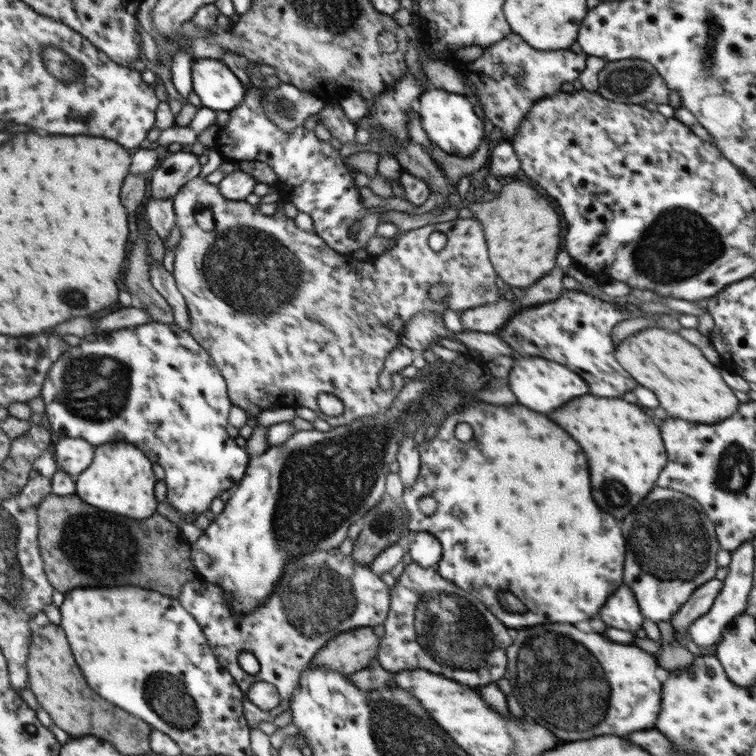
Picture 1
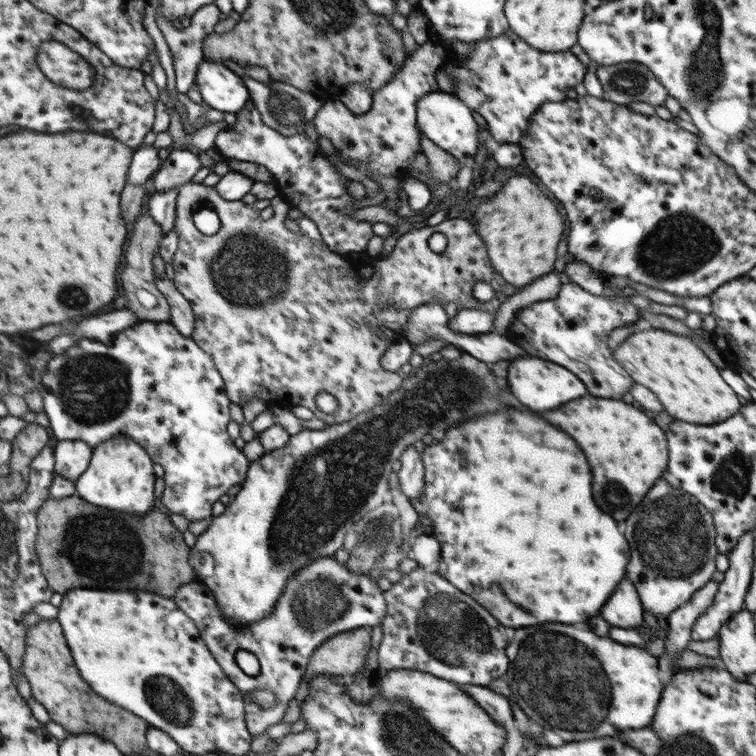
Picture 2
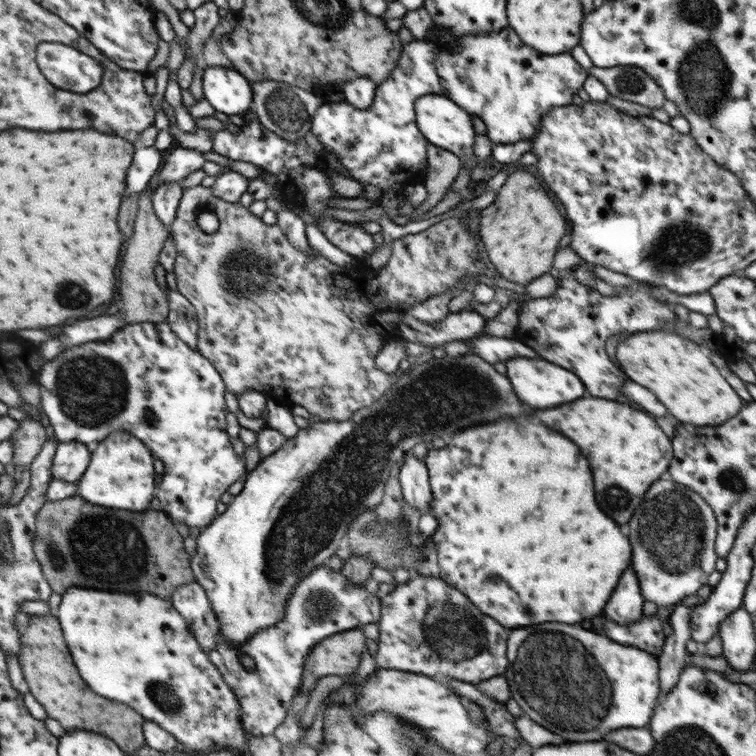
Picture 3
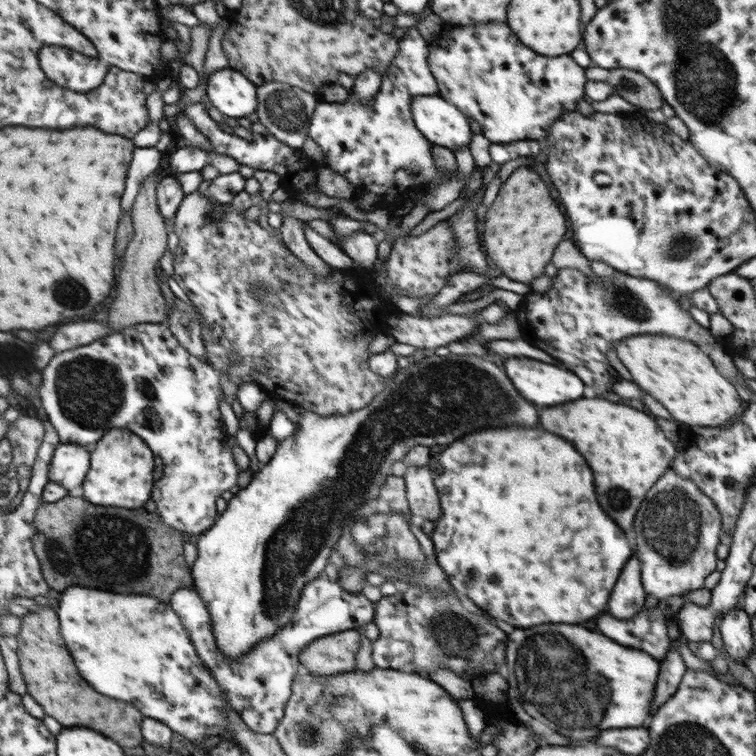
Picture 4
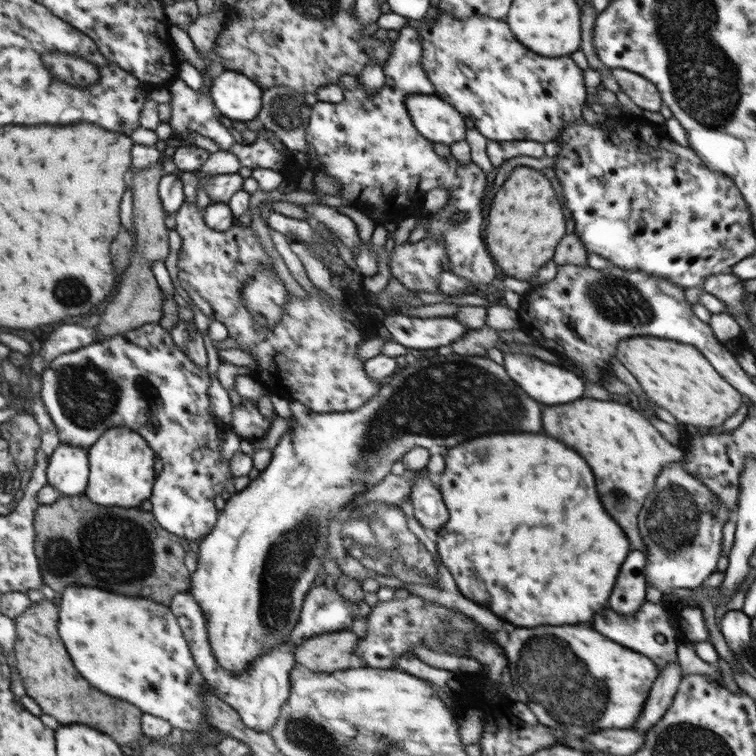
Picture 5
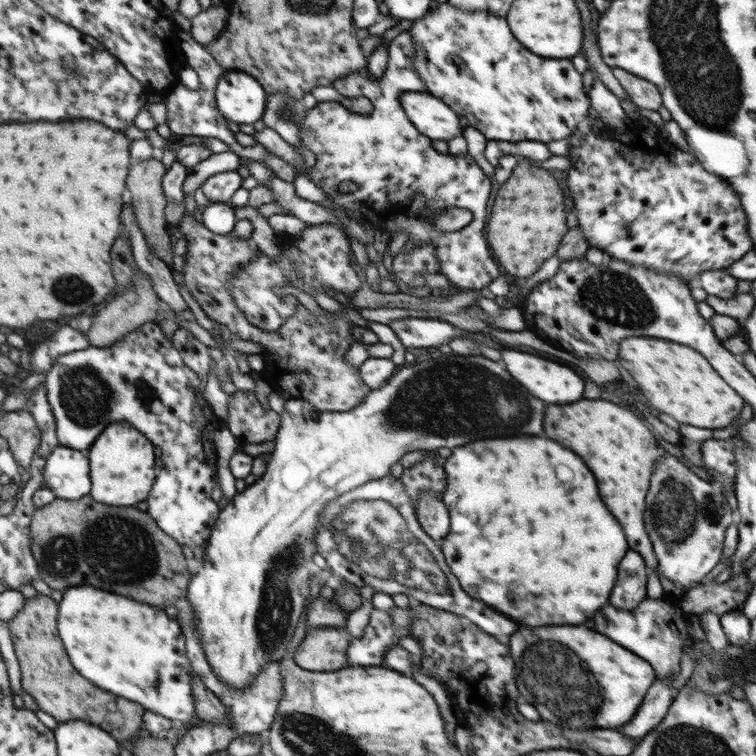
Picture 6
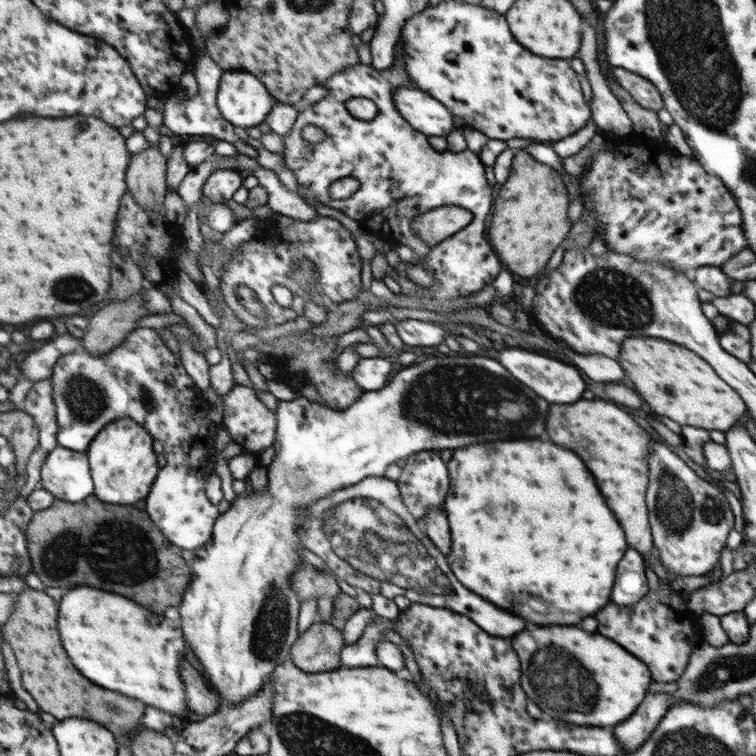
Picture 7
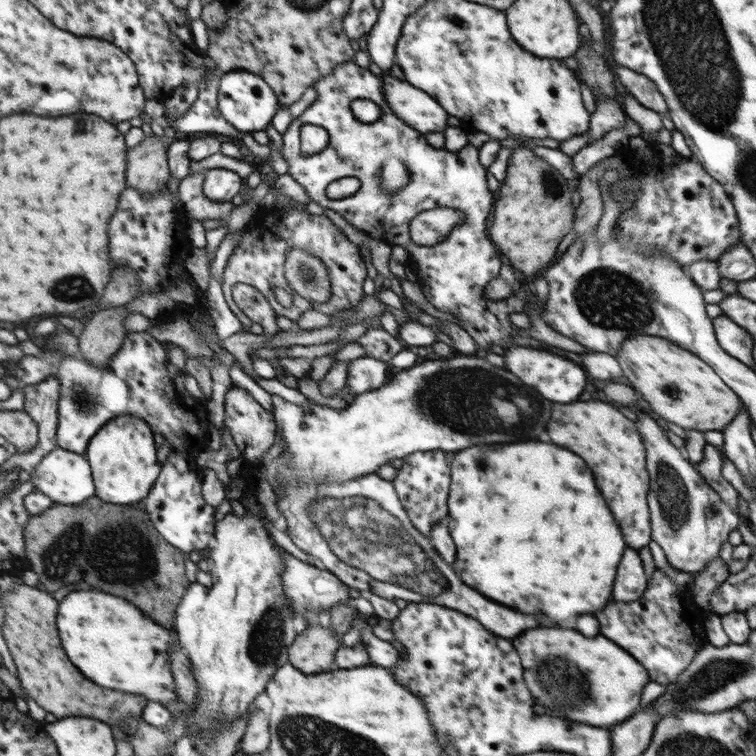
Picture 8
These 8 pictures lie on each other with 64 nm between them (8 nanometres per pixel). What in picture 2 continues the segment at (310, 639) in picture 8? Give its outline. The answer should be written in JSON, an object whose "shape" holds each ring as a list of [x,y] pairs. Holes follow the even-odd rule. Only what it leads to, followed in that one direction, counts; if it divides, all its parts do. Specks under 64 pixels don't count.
{"shape":[[[370,628],[353,629],[344,633],[338,633],[336,636],[331,636],[330,639],[326,639],[320,648],[316,648],[316,652],[312,654],[311,660],[306,667],[306,672],[302,677],[302,684],[298,686],[294,698],[290,700],[281,723],[292,725],[300,719],[302,703],[309,696],[310,681],[313,676],[317,674],[330,674],[348,678],[367,666],[367,655],[372,649],[370,633],[372,633]]]}

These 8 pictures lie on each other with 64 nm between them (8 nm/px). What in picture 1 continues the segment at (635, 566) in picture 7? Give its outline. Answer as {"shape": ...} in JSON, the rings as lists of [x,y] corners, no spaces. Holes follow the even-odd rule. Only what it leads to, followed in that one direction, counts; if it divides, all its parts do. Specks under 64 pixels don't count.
{"shape":[[[620,586],[614,596],[608,598],[608,602],[600,610],[602,620],[606,620],[606,626],[641,634],[644,618],[640,607],[636,602],[634,592],[628,586]]]}

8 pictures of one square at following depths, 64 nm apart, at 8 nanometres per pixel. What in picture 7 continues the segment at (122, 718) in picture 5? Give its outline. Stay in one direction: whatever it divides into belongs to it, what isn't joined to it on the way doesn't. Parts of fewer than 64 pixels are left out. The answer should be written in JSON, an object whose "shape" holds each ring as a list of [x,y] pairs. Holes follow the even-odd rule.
{"shape":[[[29,587],[18,594],[11,618],[1,626],[4,632],[3,638],[12,647],[20,668],[22,686],[34,696],[39,708],[52,714],[55,719],[64,720],[66,716],[82,716],[86,720],[104,724],[107,729],[116,726],[112,729],[112,733],[116,736],[126,734],[138,724],[140,716],[145,714],[146,705],[137,698],[120,694],[120,716],[118,716],[118,694],[86,680],[68,660],[62,642],[58,638],[56,618],[58,618],[58,602],[44,591],[38,592]]]}

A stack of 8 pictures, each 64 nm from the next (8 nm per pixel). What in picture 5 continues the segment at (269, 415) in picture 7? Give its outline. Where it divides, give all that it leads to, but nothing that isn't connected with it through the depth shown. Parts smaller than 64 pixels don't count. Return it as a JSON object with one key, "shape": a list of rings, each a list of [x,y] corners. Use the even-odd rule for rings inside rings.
{"shape":[[[242,399],[240,405],[233,407],[231,430],[241,438],[252,441],[266,437],[272,422],[277,418],[275,413],[268,419],[258,411],[256,401]]]}

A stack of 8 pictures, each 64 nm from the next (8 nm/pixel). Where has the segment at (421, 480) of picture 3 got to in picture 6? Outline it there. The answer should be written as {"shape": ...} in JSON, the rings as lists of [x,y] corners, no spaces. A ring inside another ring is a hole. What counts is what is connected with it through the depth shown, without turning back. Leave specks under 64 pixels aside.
{"shape":[[[429,490],[419,494],[415,513],[422,530],[437,543],[443,542],[450,532],[449,512],[443,499],[436,498]]]}

